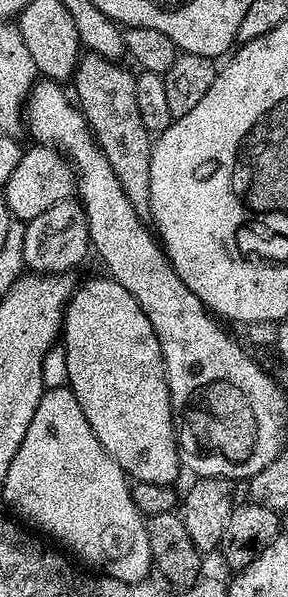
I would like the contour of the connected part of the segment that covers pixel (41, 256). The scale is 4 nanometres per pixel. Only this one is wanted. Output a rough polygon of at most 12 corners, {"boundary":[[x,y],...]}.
{"boundary":[[77,198],[26,223],[24,261],[35,275],[73,272],[91,254]]}

